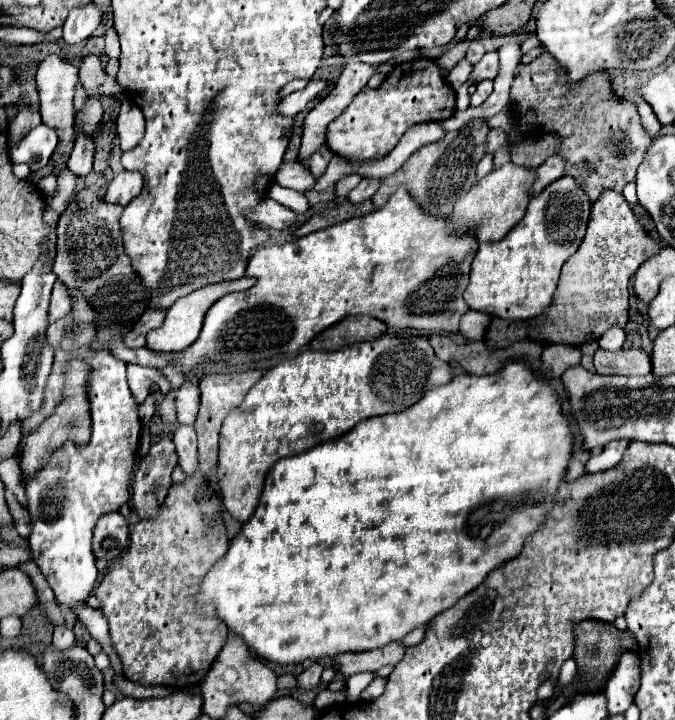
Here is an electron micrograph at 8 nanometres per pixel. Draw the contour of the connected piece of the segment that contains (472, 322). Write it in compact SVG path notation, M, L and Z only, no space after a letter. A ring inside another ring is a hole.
M468 311L460 321L460 332L468 341L483 340L490 325L491 317L477 311Z

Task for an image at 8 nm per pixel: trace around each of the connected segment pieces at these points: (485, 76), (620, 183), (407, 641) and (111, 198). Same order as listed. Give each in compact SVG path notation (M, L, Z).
M487 52L481 62L475 66L475 80L493 80L499 72L499 56L497 52Z
M543 52L531 64L519 64L515 70L515 80L511 84L511 106L513 116L521 118L527 112L535 112L535 130L557 134L561 138L561 146L557 150L559 156L565 156L565 176L575 178L577 186L581 186L591 202L599 198L603 190L623 192L623 186L635 180L635 172L643 162L645 152L649 150L653 138L643 130L637 106L633 102L625 102L615 96L611 88L611 78L607 72L597 72L583 80L581 84L565 84L565 72L557 66L549 52Z
M427 626L417 628L417 629L413 630L412 632L410 632L400 642L403 645L408 646L408 647L416 646L423 640L426 629L427 629Z
M119 172L115 178L109 182L105 200L111 204L121 204L127 206L143 188L143 176L139 172Z

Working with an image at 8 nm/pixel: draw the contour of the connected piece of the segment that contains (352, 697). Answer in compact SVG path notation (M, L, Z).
M355 674L347 680L347 688L349 688L349 702L357 702L359 694L367 688L367 684L371 682L369 674Z

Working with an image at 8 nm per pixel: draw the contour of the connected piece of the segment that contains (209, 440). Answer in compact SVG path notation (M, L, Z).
M249 370L241 374L207 374L201 378L201 406L199 406L199 416L195 420L195 432L199 436L199 476L211 476L213 468L217 466L217 438L219 438L219 428L223 418L227 416L229 410L237 408L245 394L251 390L251 386L261 378L261 370Z

